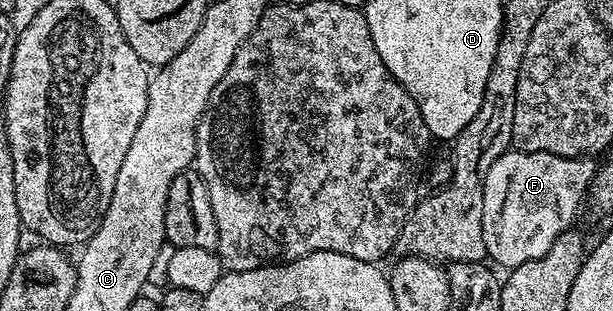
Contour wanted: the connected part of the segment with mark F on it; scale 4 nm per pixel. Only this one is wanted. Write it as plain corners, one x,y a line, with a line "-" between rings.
511,150
496,158
492,170
488,170
488,178
484,178
484,246
487,257
509,270
548,254
552,242
556,242
558,235
569,229
573,225
570,223
577,218
582,199
587,199
595,171
593,159
576,156

